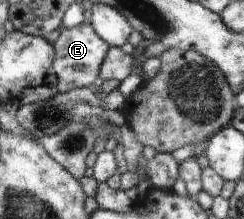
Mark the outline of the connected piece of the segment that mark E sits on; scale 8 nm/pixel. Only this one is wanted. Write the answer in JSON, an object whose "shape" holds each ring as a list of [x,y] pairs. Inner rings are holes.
{"shape":[[[88,21],[70,29],[60,27],[59,30],[60,35],[53,43],[54,48],[57,48],[57,58],[53,62],[53,74],[58,83],[64,82],[64,84],[74,84],[74,86],[92,84],[96,80],[98,68],[102,62],[105,62],[111,46],[108,46],[108,43],[98,36],[97,31]]]}

